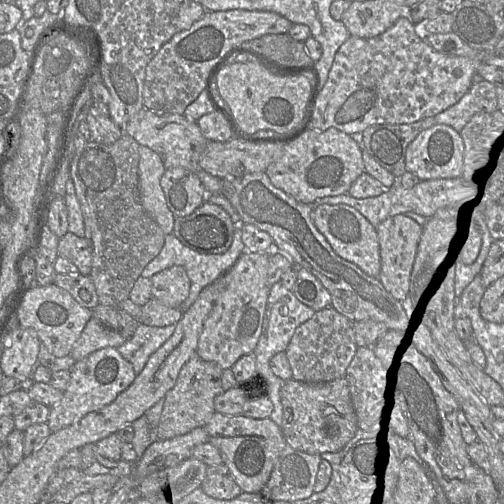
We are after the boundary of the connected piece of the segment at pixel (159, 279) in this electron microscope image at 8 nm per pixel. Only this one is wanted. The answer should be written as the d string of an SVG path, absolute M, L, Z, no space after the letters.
M172 266L162 270L150 279L152 297L165 306L180 308L189 296L190 279L182 266Z

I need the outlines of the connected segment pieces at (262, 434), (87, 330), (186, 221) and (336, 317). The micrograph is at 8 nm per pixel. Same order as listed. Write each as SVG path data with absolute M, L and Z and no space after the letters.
M215 412L203 428L208 434L208 442L220 451L223 464L245 493L260 493L288 445L281 428L271 418L229 417Z
M92 317L74 344L70 356L77 362L100 349L119 348L126 341L119 330L108 328Z
M205 201L193 213L175 217L172 234L197 252L222 254L231 246L236 226L227 211Z
M331 305L314 311L311 318L295 330L285 354L292 379L303 383L323 383L345 377L345 370L356 351L350 320Z

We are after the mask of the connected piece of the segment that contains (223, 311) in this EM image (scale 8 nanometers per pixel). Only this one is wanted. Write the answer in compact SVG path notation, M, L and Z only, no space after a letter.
M244 252L224 274L225 289L204 321L196 353L204 361L216 363L222 370L254 352L259 341L266 303L271 287L268 282L270 254Z

